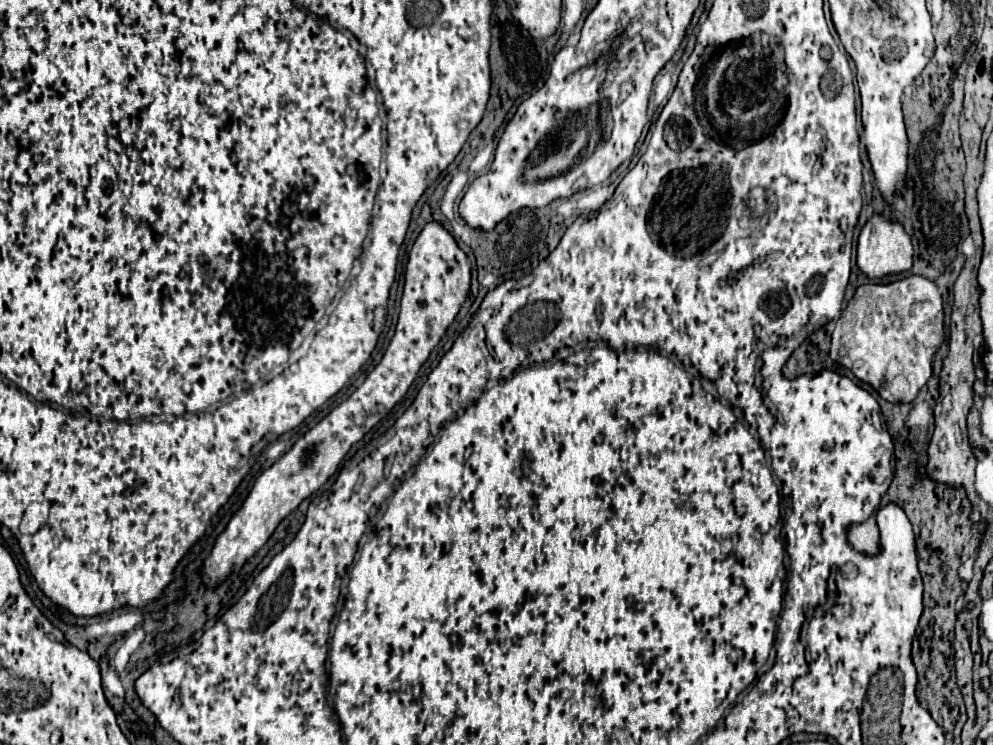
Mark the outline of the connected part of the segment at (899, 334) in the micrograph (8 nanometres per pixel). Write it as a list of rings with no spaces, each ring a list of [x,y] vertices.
[[[909,276],[889,284],[863,284],[841,312],[831,338],[831,360],[849,368],[861,382],[867,382],[887,402],[909,404],[931,376],[931,358],[945,340],[941,292],[925,276]]]

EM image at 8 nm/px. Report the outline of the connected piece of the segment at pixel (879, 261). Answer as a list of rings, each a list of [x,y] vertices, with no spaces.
[[[873,214],[863,226],[857,246],[857,266],[869,278],[881,278],[885,274],[897,274],[909,270],[913,264],[913,244],[901,222],[893,222],[881,214]]]

